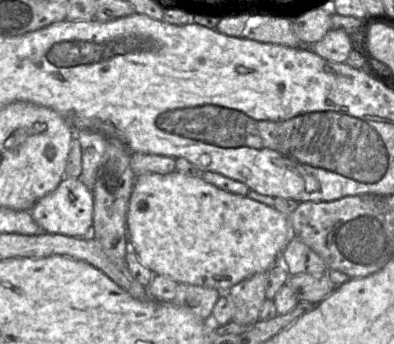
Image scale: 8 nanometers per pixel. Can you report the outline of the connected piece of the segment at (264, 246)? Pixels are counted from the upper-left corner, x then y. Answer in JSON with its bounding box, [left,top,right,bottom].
[127,171,292,293]

